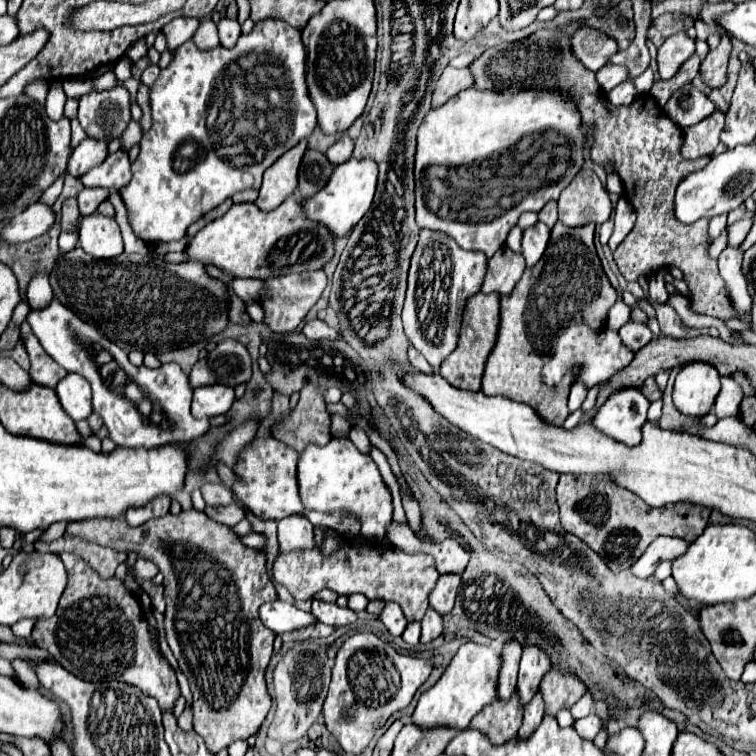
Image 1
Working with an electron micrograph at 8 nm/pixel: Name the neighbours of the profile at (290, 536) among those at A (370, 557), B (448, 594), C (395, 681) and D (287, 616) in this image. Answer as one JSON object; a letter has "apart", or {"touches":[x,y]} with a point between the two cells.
{"A":{"touches":[303,549]},"B":"apart","C":"apart","D":"apart"}

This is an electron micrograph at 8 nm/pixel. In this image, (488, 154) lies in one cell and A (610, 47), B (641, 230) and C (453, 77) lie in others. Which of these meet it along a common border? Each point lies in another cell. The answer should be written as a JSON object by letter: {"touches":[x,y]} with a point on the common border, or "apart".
{"A":"apart","B":{"touches":[545,90]},"C":{"touches":[452,96]}}

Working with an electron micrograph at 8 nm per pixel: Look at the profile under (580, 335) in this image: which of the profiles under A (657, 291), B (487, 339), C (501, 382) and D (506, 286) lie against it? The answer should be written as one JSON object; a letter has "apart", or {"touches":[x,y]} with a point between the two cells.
{"A":"apart","B":"apart","C":{"touches":[575,363]},"D":"apart"}

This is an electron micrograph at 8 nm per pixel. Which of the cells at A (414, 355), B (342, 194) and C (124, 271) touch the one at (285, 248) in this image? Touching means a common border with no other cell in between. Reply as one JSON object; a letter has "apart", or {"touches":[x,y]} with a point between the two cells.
{"A":"apart","B":{"touches":[315,221]},"C":{"touches":[197,261]}}

